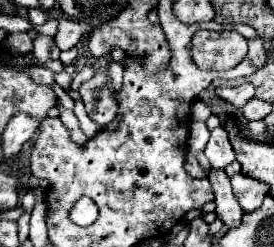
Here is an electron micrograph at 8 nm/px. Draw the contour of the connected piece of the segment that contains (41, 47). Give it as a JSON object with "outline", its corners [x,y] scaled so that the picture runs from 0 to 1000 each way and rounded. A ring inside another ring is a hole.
{"outline":[[[131,138],[131,154],[124,154],[124,235],[161,267],[168,251],[182,251],[190,235],[182,235],[182,202],[190,202],[190,186],[197,186],[197,154],[190,146],[168,146],[168,138]]]}

